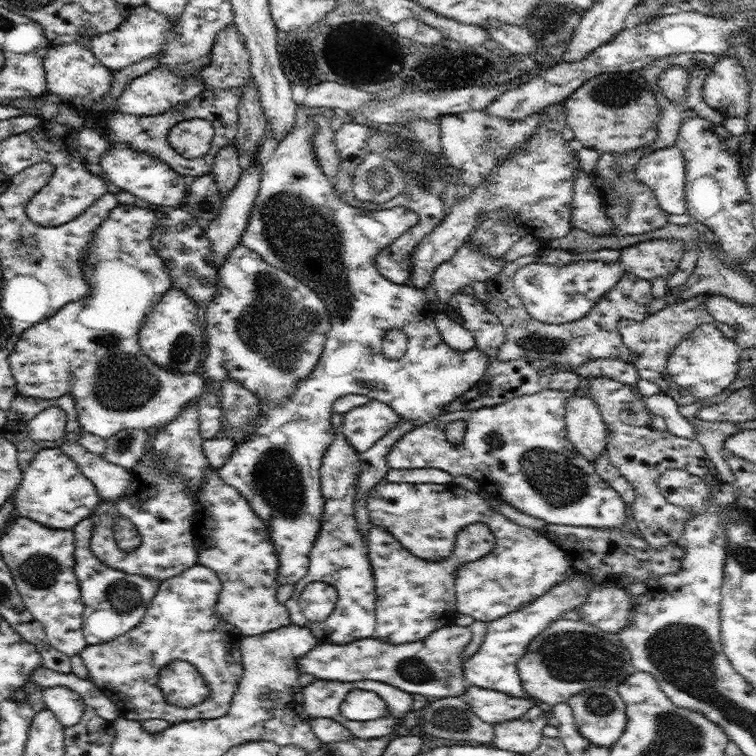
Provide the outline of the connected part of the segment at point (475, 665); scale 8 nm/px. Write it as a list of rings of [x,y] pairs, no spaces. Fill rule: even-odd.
[[[574,568],[571,578],[562,585],[557,585],[546,595],[532,600],[530,604],[524,604],[520,610],[488,622],[482,644],[470,658],[464,661],[462,666],[465,681],[480,688],[505,692],[514,698],[529,698],[529,694],[522,686],[516,663],[526,653],[526,647],[532,642],[532,638],[540,635],[540,631],[546,629],[550,623],[562,618],[564,612],[580,607],[595,584],[598,583],[592,583],[588,572],[580,572]]]

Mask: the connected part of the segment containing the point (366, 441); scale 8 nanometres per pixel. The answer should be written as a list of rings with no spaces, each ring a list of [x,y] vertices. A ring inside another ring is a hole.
[[[371,399],[344,414],[340,430],[346,436],[350,447],[360,454],[372,449],[376,441],[400,423],[402,418],[392,410],[392,407]]]

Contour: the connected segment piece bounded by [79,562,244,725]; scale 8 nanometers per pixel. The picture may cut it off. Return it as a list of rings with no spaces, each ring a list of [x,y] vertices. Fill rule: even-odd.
[[[200,563],[182,571],[178,576],[168,578],[159,585],[158,591],[148,611],[136,627],[125,635],[120,635],[110,642],[86,645],[79,656],[88,669],[90,680],[100,688],[104,696],[113,700],[119,708],[119,716],[132,721],[164,719],[171,725],[194,720],[221,718],[229,713],[229,708],[240,678],[244,672],[241,656],[241,640],[244,634],[234,624],[225,622],[216,615],[216,602],[221,592],[221,581],[210,568]],[[174,659],[182,659],[192,663],[203,676],[210,689],[210,695],[200,704],[181,708],[169,703],[158,686],[158,671]]]

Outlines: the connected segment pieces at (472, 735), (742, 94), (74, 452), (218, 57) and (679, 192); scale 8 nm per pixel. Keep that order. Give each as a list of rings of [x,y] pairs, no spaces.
[[[460,696],[433,699],[422,718],[426,733],[456,744],[486,745],[494,742],[492,724],[482,721]]]
[[[725,54],[706,76],[704,100],[726,119],[744,120],[749,114],[745,69],[736,57]]]
[[[78,441],[65,443],[60,449],[70,456],[78,470],[84,474],[96,488],[101,500],[120,500],[133,482],[133,472],[118,464],[105,460],[102,455],[88,453]]]
[[[230,23],[214,42],[210,52],[210,64],[200,70],[206,89],[226,90],[239,88],[251,82],[249,50],[245,48],[242,36]]]
[[[678,146],[664,147],[636,163],[636,178],[656,194],[660,208],[670,214],[686,214],[685,158]]]

